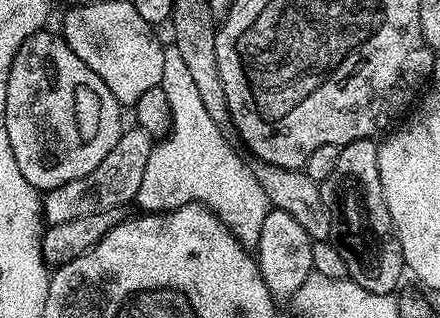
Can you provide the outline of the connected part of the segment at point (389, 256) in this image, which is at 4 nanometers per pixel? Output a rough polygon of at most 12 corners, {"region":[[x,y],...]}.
{"region":[[378,144],[342,145],[320,181],[347,277],[393,293],[406,260]]}

